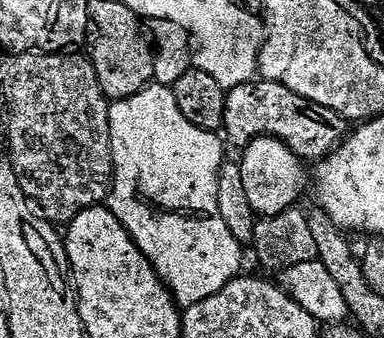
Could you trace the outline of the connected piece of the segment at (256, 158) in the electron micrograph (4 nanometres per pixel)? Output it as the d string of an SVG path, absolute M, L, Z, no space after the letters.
M258 137L242 150L241 156L243 162L239 165L237 180L245 195L249 195L251 208L259 217L275 217L278 213L286 213L296 204L295 200L303 193L305 165L290 147L276 137Z

